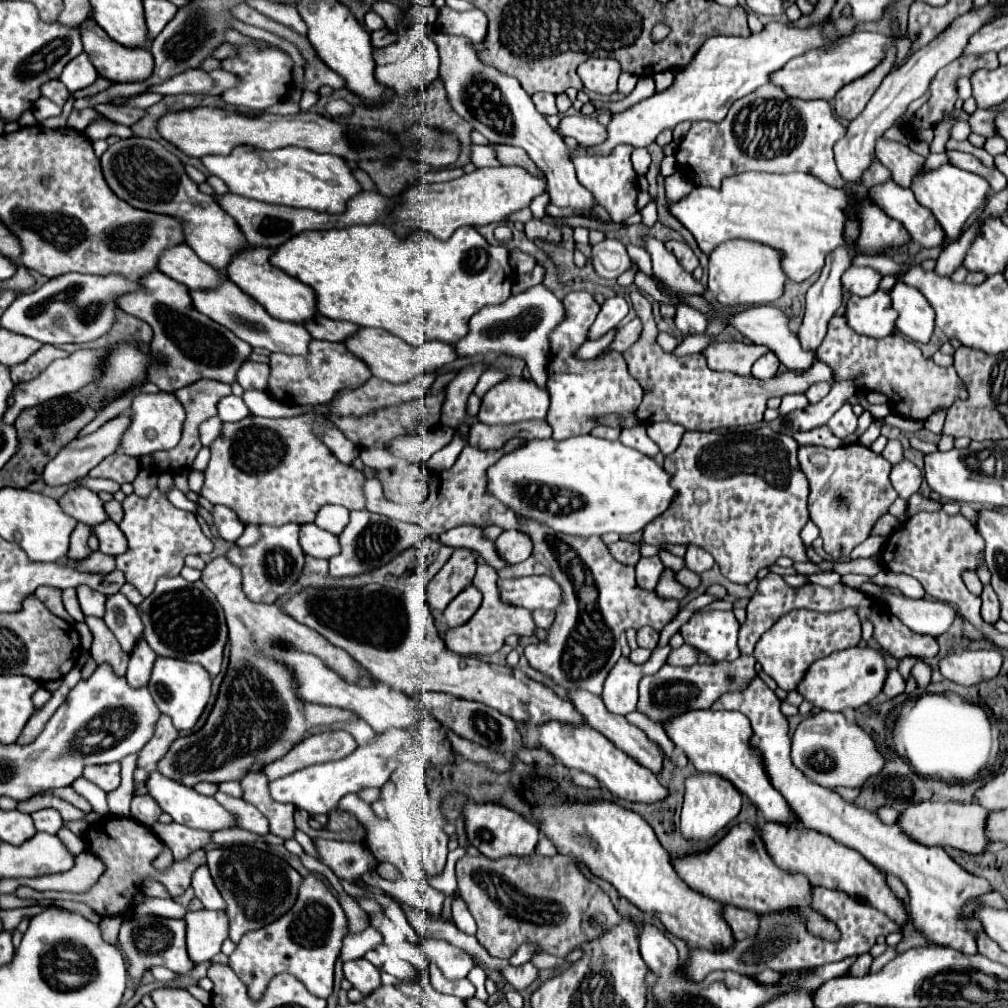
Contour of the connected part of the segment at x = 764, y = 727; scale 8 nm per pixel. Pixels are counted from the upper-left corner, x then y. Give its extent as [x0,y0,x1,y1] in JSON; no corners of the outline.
[711,675,991,954]

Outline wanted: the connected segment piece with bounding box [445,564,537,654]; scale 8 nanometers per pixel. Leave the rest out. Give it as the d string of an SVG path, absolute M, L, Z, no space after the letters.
M481 564L477 568L477 574L475 574L475 588L483 594L483 602L479 606L479 610L475 612L475 616L459 626L459 628L451 628L447 630L445 634L445 644L449 650L455 650L459 654L493 654L497 652L503 644L505 644L505 638L515 634L519 638L523 636L535 636L535 622L533 622L533 616L531 612L523 610L523 608L517 608L517 606L507 606L499 600L499 588L497 588L497 570L491 568L489 564Z

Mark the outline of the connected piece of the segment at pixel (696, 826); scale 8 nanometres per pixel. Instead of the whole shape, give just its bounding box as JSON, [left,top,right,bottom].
[681,774,741,840]

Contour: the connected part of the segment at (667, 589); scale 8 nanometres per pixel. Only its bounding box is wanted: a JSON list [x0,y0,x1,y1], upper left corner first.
[655,570,687,600]

